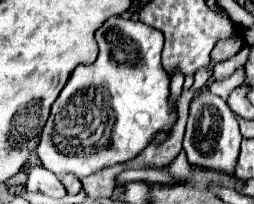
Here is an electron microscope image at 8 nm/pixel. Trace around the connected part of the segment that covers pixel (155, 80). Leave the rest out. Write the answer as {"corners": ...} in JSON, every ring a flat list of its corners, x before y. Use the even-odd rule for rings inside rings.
{"corners":[[111,16,95,32,95,40,99,44,97,60,93,64,79,64,73,70,51,108,51,116,41,132,41,142,37,146,37,154,43,166,57,176,73,172,83,178,117,162,127,162,151,142,155,132,175,124,175,116,169,112,169,76,161,66,161,50,165,42,163,32,143,22]]}

